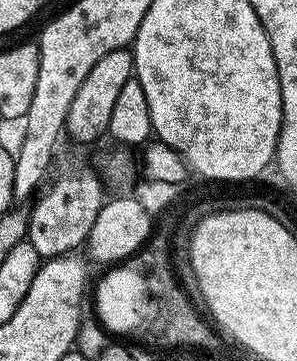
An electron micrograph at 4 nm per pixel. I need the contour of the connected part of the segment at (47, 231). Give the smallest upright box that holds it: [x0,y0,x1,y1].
[26,169,106,259]

